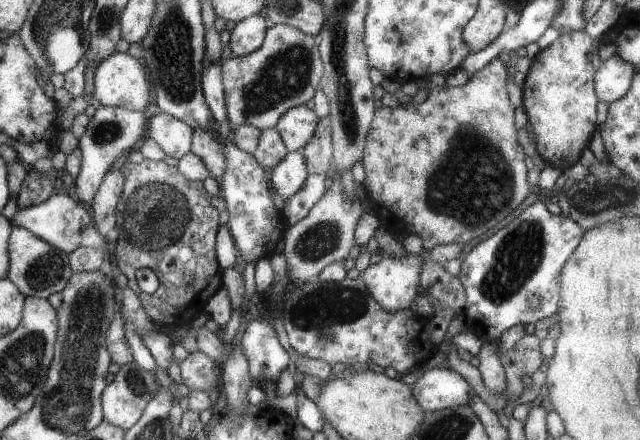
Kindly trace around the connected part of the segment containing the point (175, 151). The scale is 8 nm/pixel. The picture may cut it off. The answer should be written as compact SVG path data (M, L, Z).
M159 113L148 120L146 137L155 140L166 155L181 159L191 152L194 129L179 117Z

